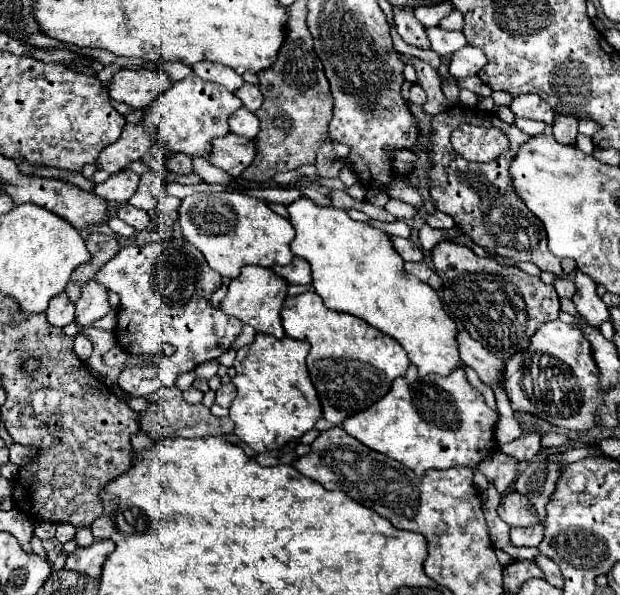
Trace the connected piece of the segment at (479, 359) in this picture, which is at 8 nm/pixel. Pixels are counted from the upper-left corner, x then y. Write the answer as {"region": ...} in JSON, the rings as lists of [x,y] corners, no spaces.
{"region":[[[457,326],[457,346],[459,346],[459,358],[471,366],[479,378],[491,386],[495,386],[495,378],[499,378],[499,374],[503,372],[503,364],[499,362],[499,358],[491,356],[487,350],[483,350],[483,346],[479,346],[479,342],[475,342],[463,328]]]}

